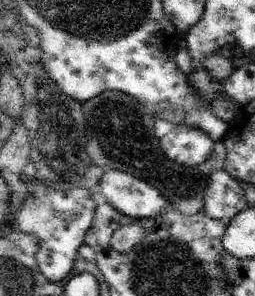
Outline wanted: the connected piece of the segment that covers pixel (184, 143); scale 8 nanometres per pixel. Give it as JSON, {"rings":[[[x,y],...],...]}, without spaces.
{"rings":[[[186,123],[176,124],[160,144],[169,160],[189,168],[202,165],[211,156],[213,148],[212,138],[207,133]]]}

